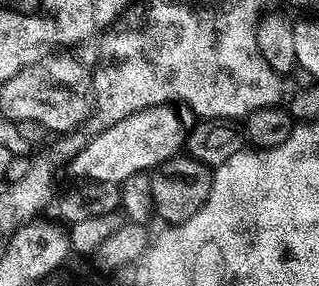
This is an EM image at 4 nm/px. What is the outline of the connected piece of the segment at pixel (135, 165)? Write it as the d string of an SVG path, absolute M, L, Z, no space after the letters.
M172 105L163 107L147 107L138 113L134 113L130 117L126 117L122 121L118 121L118 125L110 125L110 129L95 132L91 136L92 140L88 140L81 146L71 158L70 169L78 177L93 181L94 183L114 183L123 184L124 180L132 175L151 172L160 166L167 159L181 154L182 148L186 143L186 126L180 120L180 115L176 112L177 108Z

